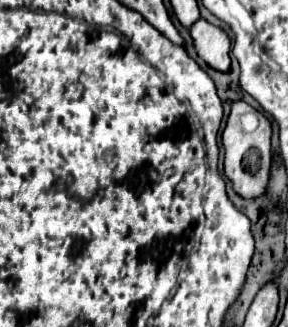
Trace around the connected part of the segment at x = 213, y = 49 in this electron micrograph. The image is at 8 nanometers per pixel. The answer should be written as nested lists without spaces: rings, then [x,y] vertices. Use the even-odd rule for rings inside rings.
[[[199,18],[191,26],[191,38],[195,40],[197,54],[215,70],[229,70],[229,50],[231,50],[231,38],[225,30],[209,24],[205,18]]]

